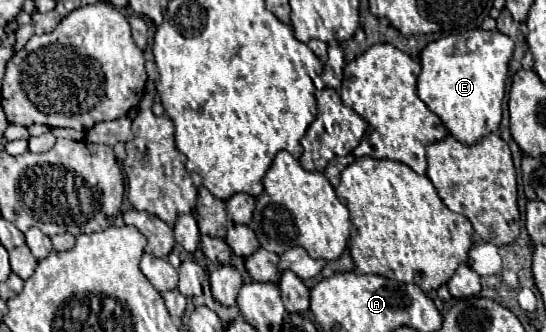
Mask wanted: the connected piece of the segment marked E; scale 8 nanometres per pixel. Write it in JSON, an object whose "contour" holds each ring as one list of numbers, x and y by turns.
{"contour":[[480,28,434,40,422,50,418,96,462,144,476,144,498,130,512,52,514,42,508,36,498,30,486,32]]}

